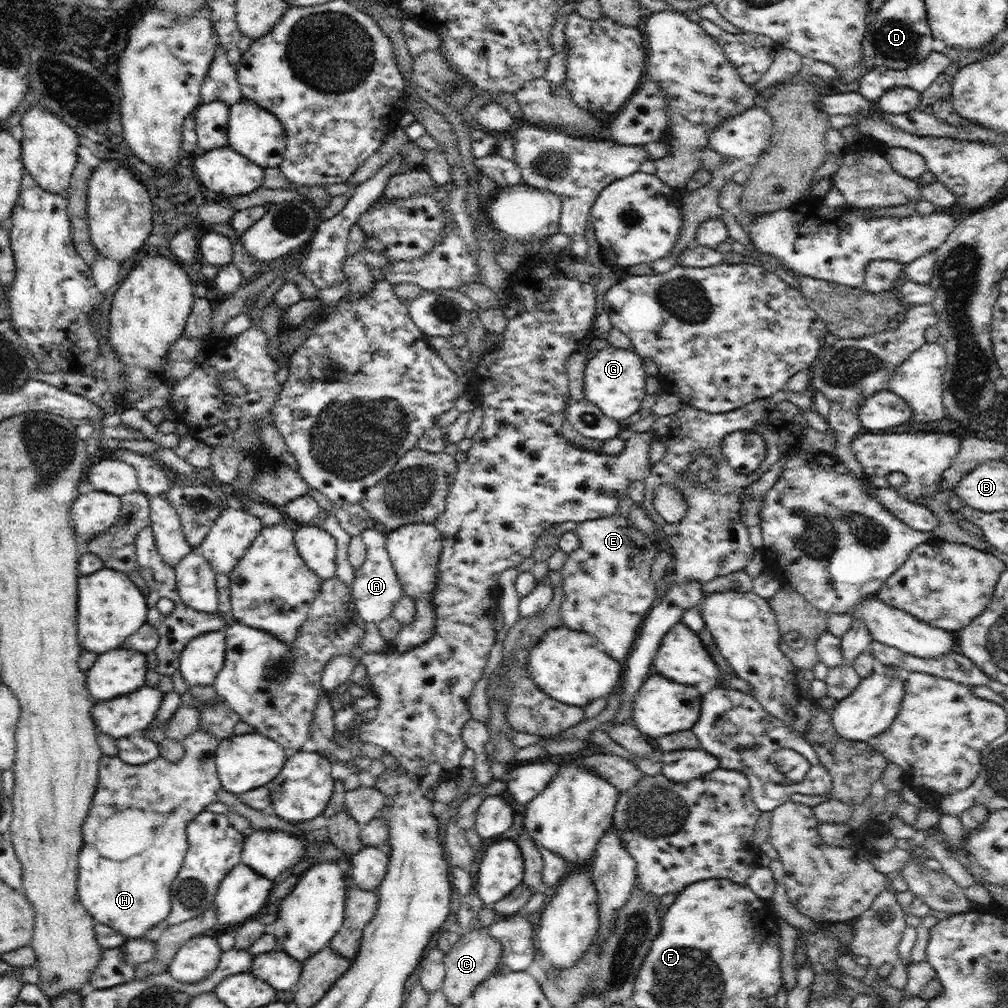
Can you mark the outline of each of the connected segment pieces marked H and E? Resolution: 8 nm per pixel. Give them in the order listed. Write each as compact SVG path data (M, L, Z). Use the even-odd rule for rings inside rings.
M200 727L181 741L185 755L176 763L161 756L140 765L128 764L117 756L102 755L99 760L98 787L82 826L84 839L78 857L77 895L84 909L97 922L111 926L126 939L149 937L149 932L170 915L170 885L180 872L188 851L186 827L209 804L218 802L218 792L223 789L215 765L219 742L211 732ZM128 808L140 808L142 812L148 812L148 816L140 816L140 822L130 820L130 826L126 820L126 832L120 830L122 822L108 822L118 812L124 812Z
M612 516L587 520L578 523L575 533L580 539L580 548L567 554L564 566L561 566L565 599L560 607L564 625L568 628L591 634L604 652L614 660L624 661L629 657L638 638L644 619L651 611L656 596L656 585L651 578L651 566L654 557L661 549L661 533L646 535L631 518Z

